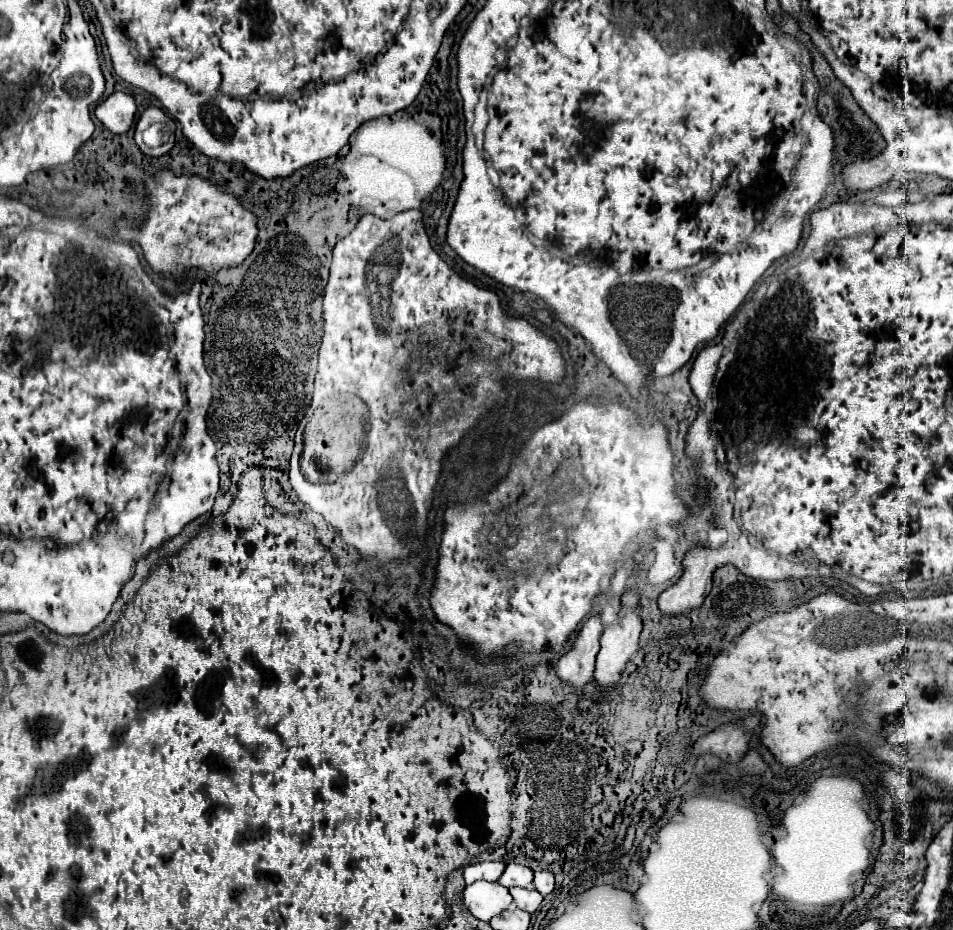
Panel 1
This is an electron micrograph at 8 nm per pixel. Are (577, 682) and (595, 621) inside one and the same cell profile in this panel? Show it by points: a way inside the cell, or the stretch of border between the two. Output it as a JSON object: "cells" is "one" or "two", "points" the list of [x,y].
{"cells":"one","points":[[582,677]]}

